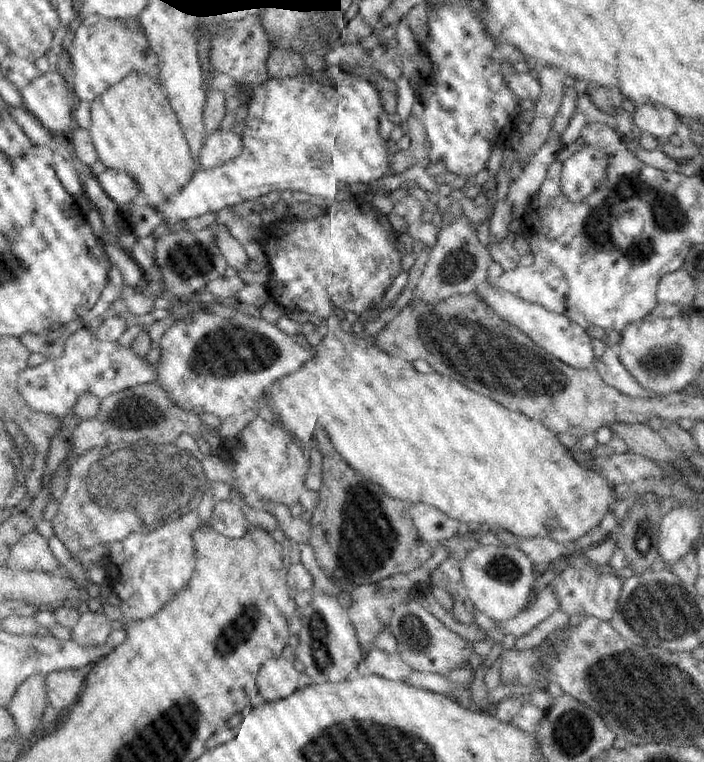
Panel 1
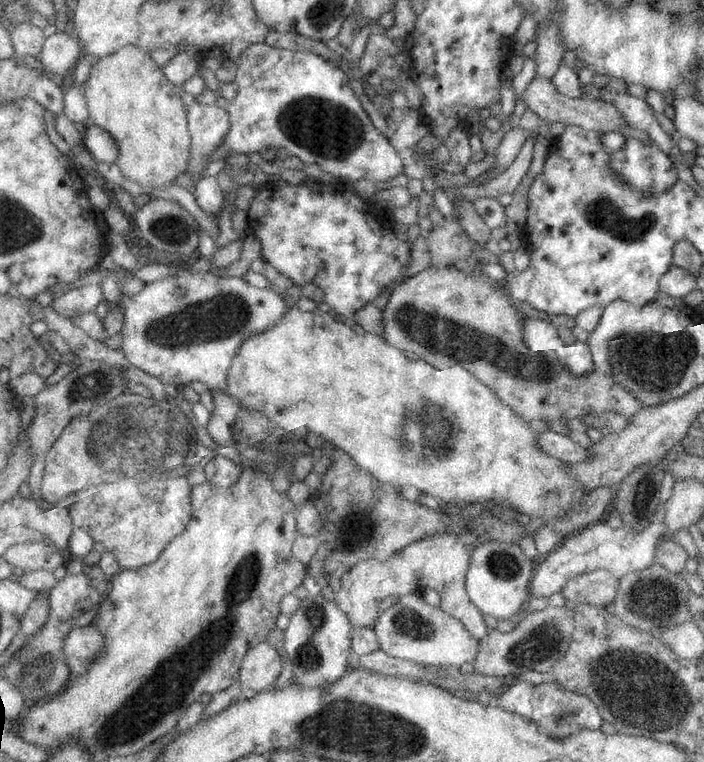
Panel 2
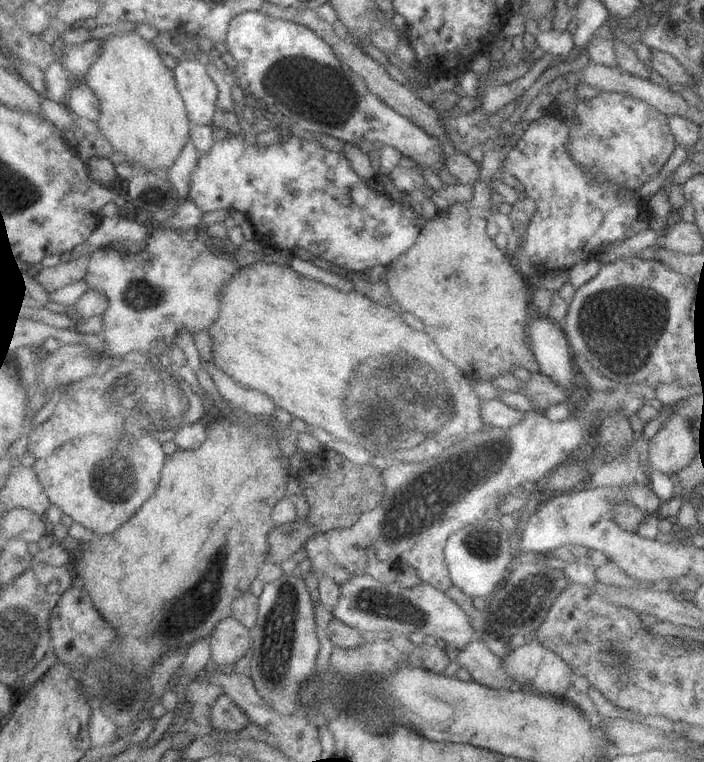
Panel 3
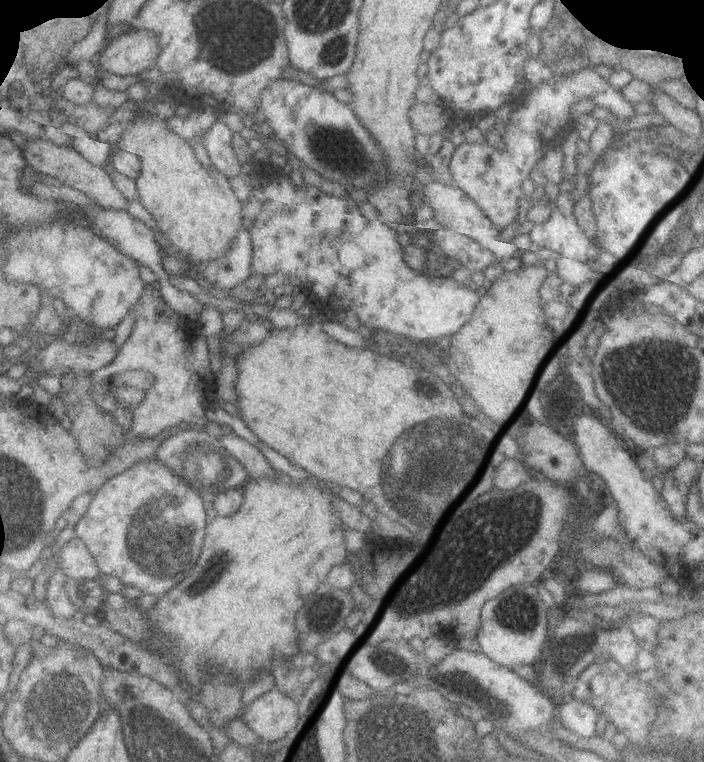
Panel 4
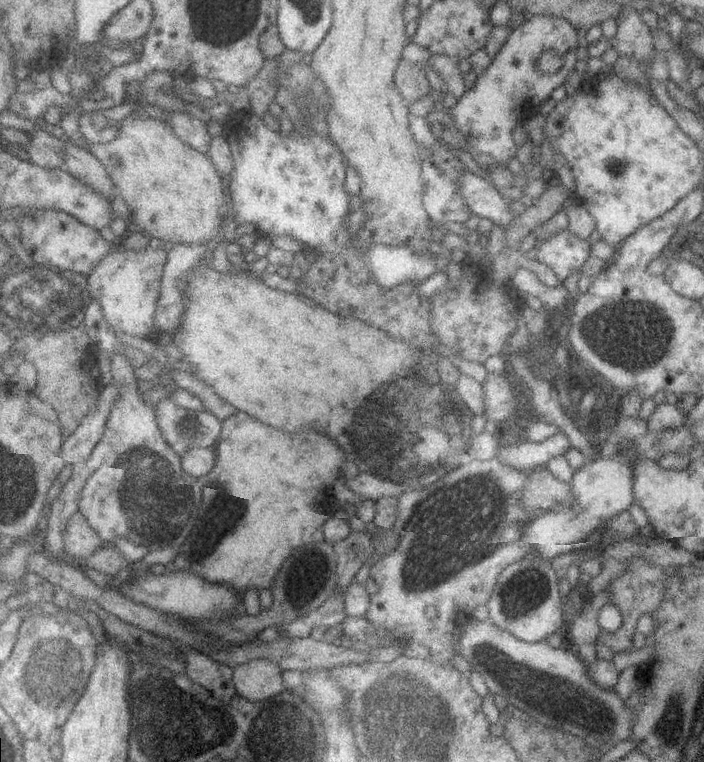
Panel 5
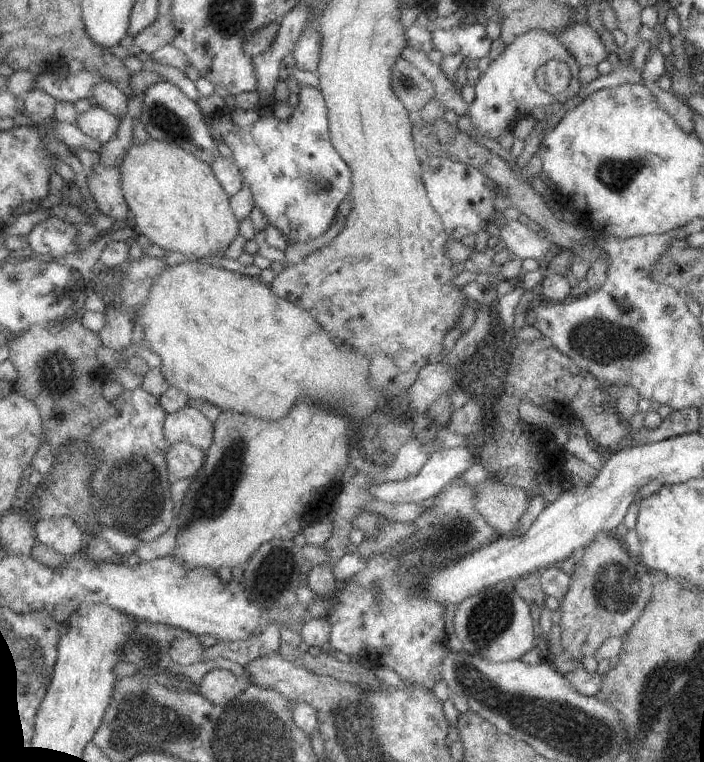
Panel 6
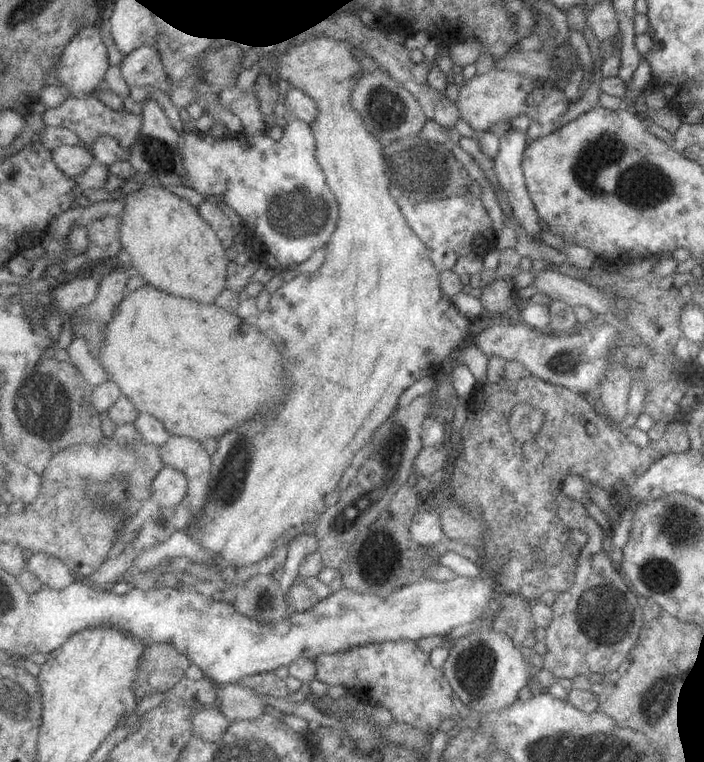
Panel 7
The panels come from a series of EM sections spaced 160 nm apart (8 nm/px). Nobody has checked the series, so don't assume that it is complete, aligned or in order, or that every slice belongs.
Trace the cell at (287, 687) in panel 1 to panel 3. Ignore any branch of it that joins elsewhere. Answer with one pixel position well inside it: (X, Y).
(232, 639)

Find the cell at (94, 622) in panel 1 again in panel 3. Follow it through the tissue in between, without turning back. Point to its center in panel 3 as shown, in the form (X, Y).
(11, 637)

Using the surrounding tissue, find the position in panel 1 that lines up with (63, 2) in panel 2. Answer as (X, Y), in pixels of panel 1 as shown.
(68, 44)

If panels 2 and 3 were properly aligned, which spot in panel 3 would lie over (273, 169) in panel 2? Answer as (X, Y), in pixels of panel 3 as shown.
(265, 133)

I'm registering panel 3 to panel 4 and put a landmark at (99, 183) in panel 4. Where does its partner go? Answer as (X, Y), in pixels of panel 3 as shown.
(54, 117)

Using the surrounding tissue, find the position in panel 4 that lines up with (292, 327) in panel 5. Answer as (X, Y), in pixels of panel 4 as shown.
(319, 367)

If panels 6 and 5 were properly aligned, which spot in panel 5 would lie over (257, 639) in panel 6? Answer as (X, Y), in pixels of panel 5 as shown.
(286, 637)

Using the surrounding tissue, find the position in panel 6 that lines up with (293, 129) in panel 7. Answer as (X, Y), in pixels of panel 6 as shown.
(310, 99)

